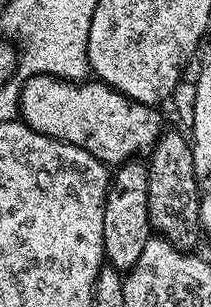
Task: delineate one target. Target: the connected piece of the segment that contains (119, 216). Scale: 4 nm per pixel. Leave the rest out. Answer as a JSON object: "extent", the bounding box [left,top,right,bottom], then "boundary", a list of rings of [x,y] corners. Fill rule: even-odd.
{"extent":[104,160,153,272],"boundary":[[[129,160],[117,165],[114,181],[108,191],[108,209],[104,211],[104,252],[110,265],[121,272],[141,265],[144,249],[153,237],[152,221],[148,215],[148,173],[149,167],[140,160]]]}

